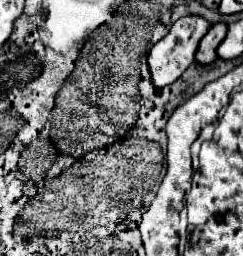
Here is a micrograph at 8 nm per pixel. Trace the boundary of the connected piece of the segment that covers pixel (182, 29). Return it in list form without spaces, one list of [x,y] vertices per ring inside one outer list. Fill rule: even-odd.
[[[183,16],[171,26],[169,34],[151,48],[147,60],[155,88],[175,82],[189,68],[189,64],[195,62],[199,42],[209,26],[211,24],[203,16]]]

